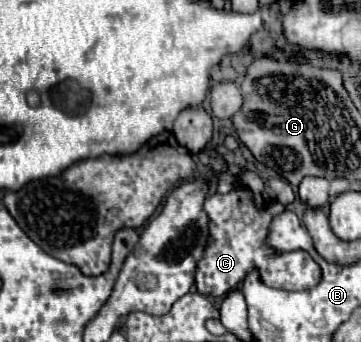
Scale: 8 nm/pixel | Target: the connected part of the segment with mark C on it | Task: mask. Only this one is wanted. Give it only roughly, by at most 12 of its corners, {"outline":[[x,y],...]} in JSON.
{"outline":[[249,188],[213,194],[199,294],[223,298],[249,270],[263,284],[309,290],[319,264],[267,246],[271,218]]}

